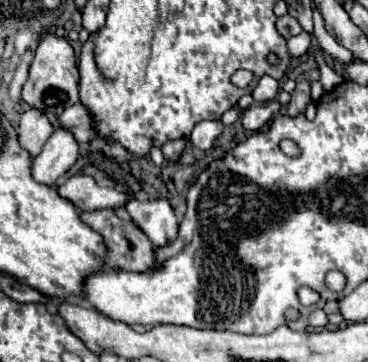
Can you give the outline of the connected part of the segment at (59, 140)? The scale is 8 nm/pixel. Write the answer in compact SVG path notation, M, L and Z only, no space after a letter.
M56 128L50 140L44 144L40 156L34 158L32 176L40 184L52 184L58 176L68 172L80 156L80 146L74 134L66 128Z

